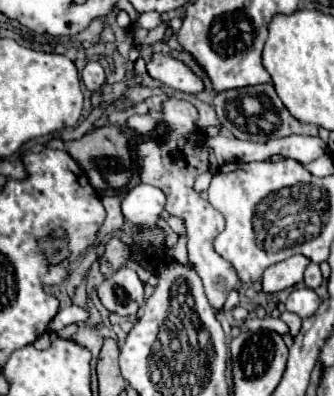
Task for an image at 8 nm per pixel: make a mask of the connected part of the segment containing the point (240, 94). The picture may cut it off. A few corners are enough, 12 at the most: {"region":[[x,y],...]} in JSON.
{"region":[[272,83],[222,91],[218,119],[238,139],[318,135]]}

